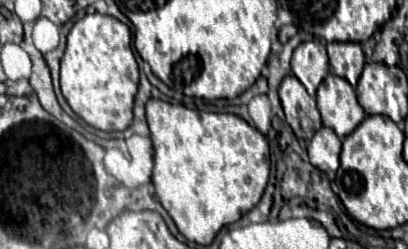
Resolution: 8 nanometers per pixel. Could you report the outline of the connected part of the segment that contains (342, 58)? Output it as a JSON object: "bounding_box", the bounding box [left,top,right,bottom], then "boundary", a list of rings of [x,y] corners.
{"bounding_box":[328,42,364,86],"boundary":[[[330,42],[328,44],[330,68],[336,76],[356,86],[356,80],[364,66],[364,52],[358,42]]]}

